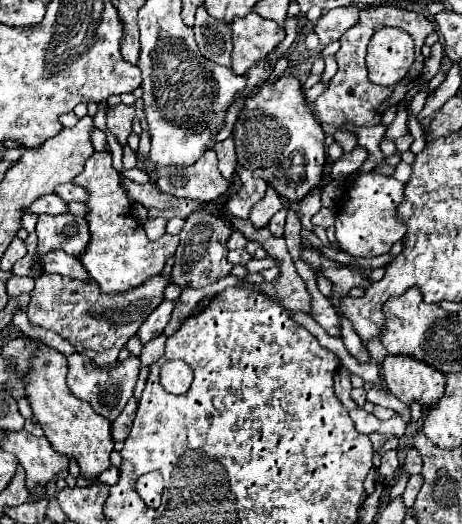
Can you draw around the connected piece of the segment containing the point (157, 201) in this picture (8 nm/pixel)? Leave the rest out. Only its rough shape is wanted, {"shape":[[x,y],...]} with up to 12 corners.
{"shape":[[124,175],[130,199],[148,219],[186,219],[198,201],[166,195],[156,185],[138,185]]}

